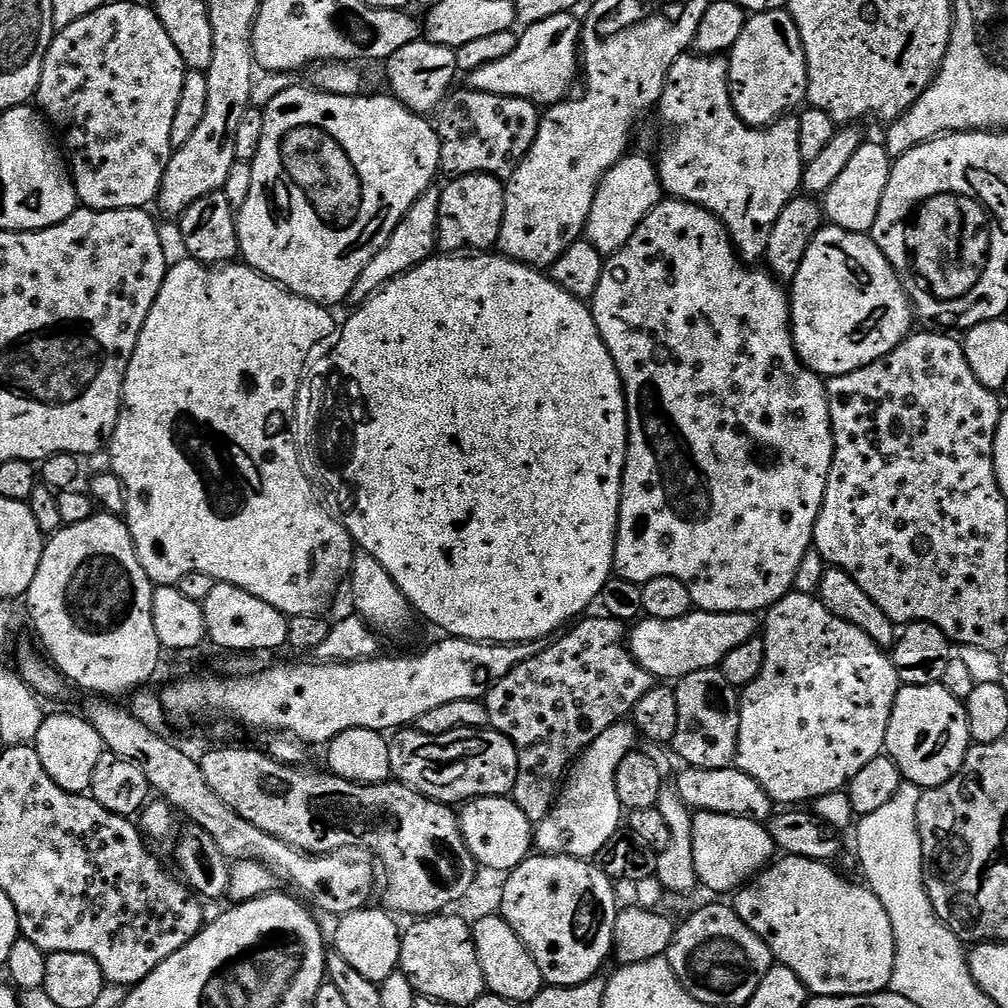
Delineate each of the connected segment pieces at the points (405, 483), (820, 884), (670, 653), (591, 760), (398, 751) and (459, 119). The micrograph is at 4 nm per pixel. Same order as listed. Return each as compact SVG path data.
M436 254L432 259L422 262L417 268L411 268L403 276L391 280L376 295L359 305L356 312L339 329L334 340L334 350L338 354L341 367L351 375L362 378L364 393L369 395L372 411L372 424L360 437L360 448L356 448L356 462L352 471L352 484L356 488L356 508L350 514L345 513L342 523L352 534L355 547L365 556L372 556L390 574L390 578L400 587L402 594L417 613L420 612L432 624L441 628L441 633L461 640L475 640L489 644L527 644L540 642L543 636L551 637L559 633L569 622L575 621L591 604L597 603L602 586L614 572L616 555L616 529L620 527L620 491L624 481L624 463L628 457L628 407L624 397L624 383L616 369L614 358L598 334L598 326L592 317L592 309L585 301L574 298L552 281L551 275L528 264L520 264L509 256L499 254Z
M784 856L777 859L768 864L755 878L749 879L735 893L734 907L738 918L742 918L742 922L746 922L746 926L750 926L750 930L754 930L754 934L758 934L758 938L762 938L762 942L766 942L766 946L772 951L775 963L785 964L790 970L794 970L794 974L798 974L798 978L802 978L802 982L813 997L869 996L875 992L883 992L891 985L896 961L896 943L894 942L894 930L890 926L890 914L886 914L886 906L882 906L882 902L878 902L878 898L867 886L860 882L851 884L850 881L843 880L832 867L831 863L823 860L811 860L801 856Z
M693 610L682 618L670 618L669 620L641 619L630 632L630 651L653 678L660 682L679 682L684 677L701 672L707 668L719 669L720 663L730 654L730 650L738 650L742 642L750 642L757 639L758 620L750 612L701 612Z
M631 722L612 724L590 746L576 757L574 763L566 773L566 779L557 795L556 803L546 814L544 820L539 821L534 828L534 848L537 853L546 856L573 856L579 860L599 857L602 846L610 842L612 836L617 835L618 828L612 825L612 816L608 813L608 804L615 805L616 799L616 771L622 766L622 758L626 758L634 751L638 743L636 725Z
M408 726L393 736L396 737L388 740L393 777L439 804L456 806L479 796L508 796L516 785L520 769L516 747L510 738L491 727L460 728L457 732L431 736Z
M465 87L464 92L453 91L438 109L434 127L440 135L440 166L449 177L457 176L495 176L507 178L526 158L530 146L534 146L534 138L538 134L538 126L542 115L541 109L529 100L510 98L498 94L482 94Z

